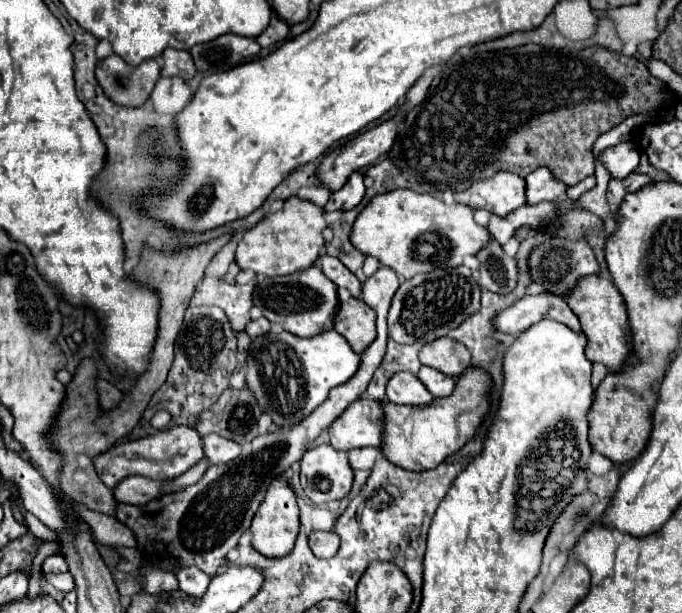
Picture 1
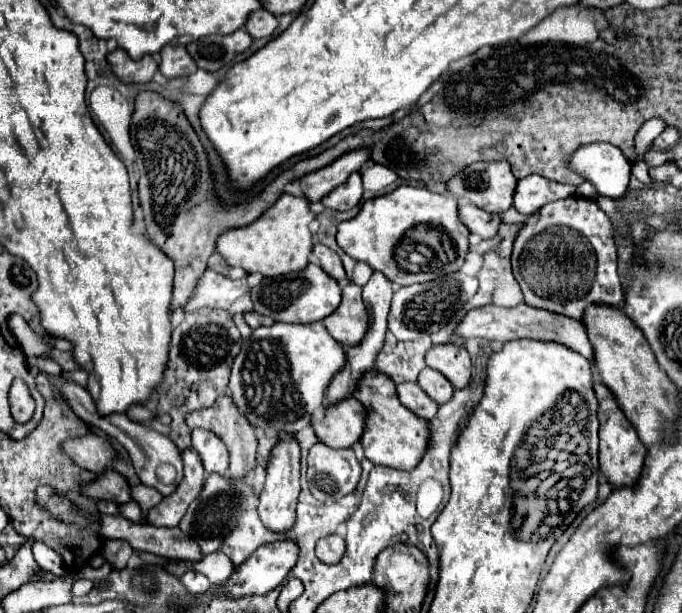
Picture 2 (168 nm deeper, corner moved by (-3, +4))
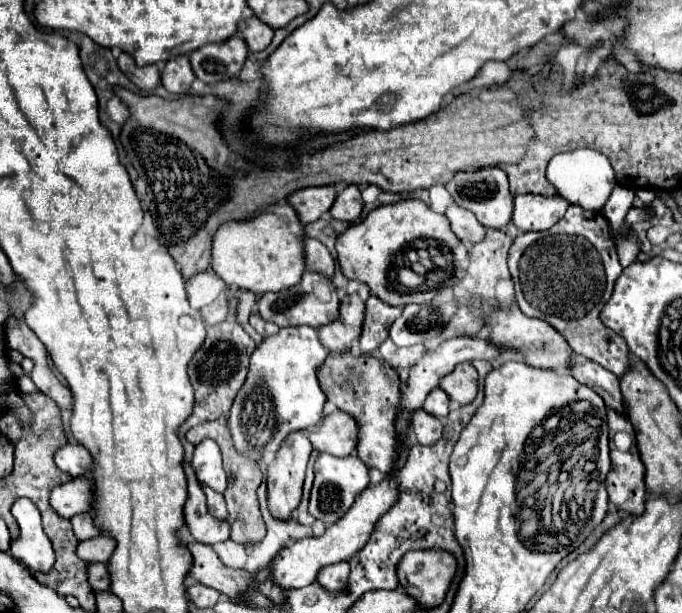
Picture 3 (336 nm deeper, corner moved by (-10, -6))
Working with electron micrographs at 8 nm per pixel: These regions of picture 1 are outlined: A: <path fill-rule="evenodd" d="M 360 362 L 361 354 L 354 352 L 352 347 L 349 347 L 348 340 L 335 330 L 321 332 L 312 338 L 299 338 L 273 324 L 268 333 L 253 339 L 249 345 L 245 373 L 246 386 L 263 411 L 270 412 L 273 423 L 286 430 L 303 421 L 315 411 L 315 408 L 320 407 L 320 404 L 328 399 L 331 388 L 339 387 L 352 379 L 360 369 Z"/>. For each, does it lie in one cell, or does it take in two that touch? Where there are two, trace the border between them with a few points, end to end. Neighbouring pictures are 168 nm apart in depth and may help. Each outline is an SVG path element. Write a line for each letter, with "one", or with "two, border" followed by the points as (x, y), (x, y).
A: one

